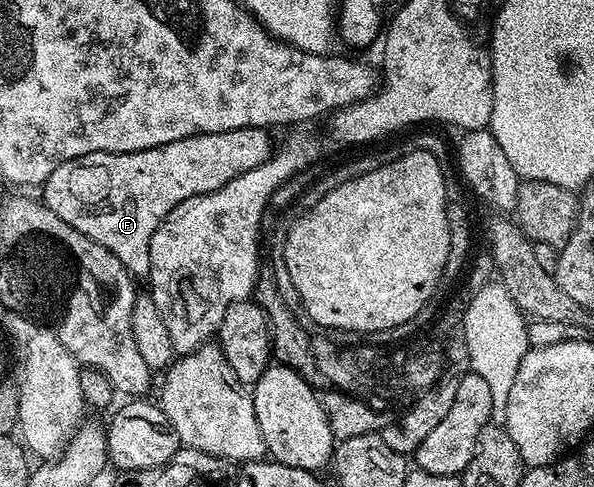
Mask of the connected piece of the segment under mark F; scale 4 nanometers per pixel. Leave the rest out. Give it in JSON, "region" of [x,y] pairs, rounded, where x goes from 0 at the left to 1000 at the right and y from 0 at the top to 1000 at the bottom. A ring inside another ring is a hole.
{"region":[[[411,261],[375,273],[354,277],[323,277],[301,290],[288,290],[281,298],[268,298],[239,310],[221,314],[153,314],[111,335],[101,335],[72,380],[72,415],[94,444],[113,454],[121,468],[165,497],[178,511],[187,511],[207,544],[226,569],[244,569],[251,563],[251,497],[268,470],[268,462],[315,405],[347,400],[416,355],[416,347],[429,347],[438,335],[453,329],[463,308],[463,294],[453,287],[455,271],[443,261]]]}

